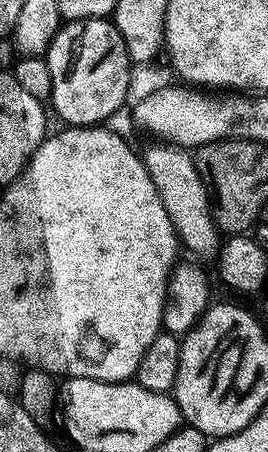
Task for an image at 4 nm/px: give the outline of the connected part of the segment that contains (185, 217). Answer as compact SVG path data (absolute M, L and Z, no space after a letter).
M153 140L146 150L140 151L141 163L147 168L147 176L151 176L151 184L155 184L155 192L159 192L159 200L163 200L163 208L167 208L167 216L171 216L171 224L177 232L180 245L185 246L193 254L216 255L219 249L219 231L213 222L213 209L209 206L209 193L197 171L197 159L186 147L174 146L166 140Z

